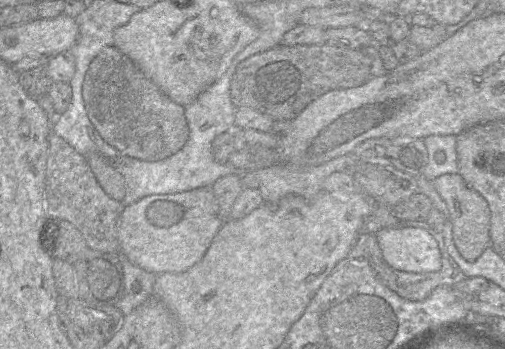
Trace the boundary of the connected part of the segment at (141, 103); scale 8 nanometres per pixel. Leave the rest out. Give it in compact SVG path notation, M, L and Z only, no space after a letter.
M103 48L91 61L82 85L87 116L102 137L121 155L143 161L166 159L181 150L189 128L184 107L172 101L118 48Z

